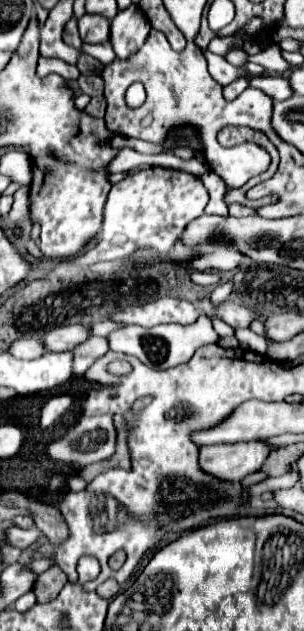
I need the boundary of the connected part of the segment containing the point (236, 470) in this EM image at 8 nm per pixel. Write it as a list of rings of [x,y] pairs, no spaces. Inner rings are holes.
[[[264,440],[212,444],[200,448],[200,464],[204,472],[222,480],[242,480],[244,476],[258,472],[264,460],[276,450]]]

